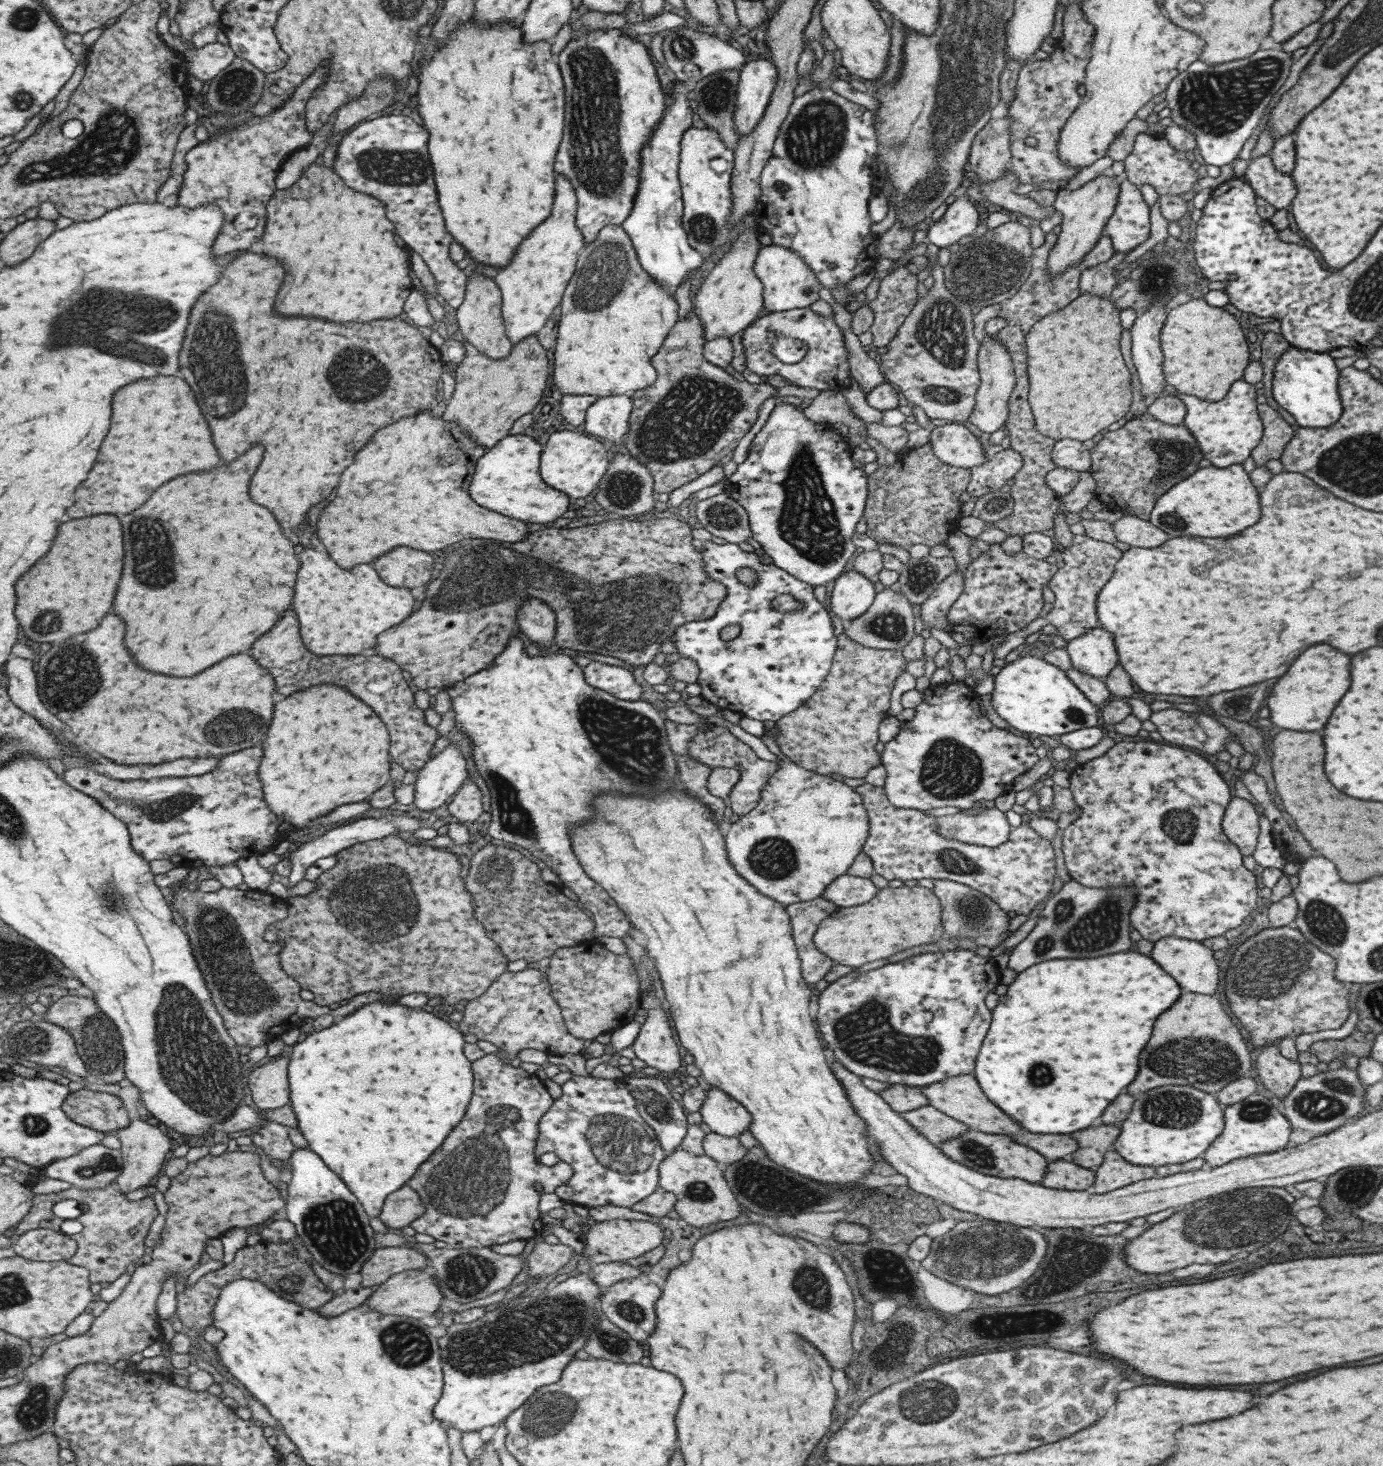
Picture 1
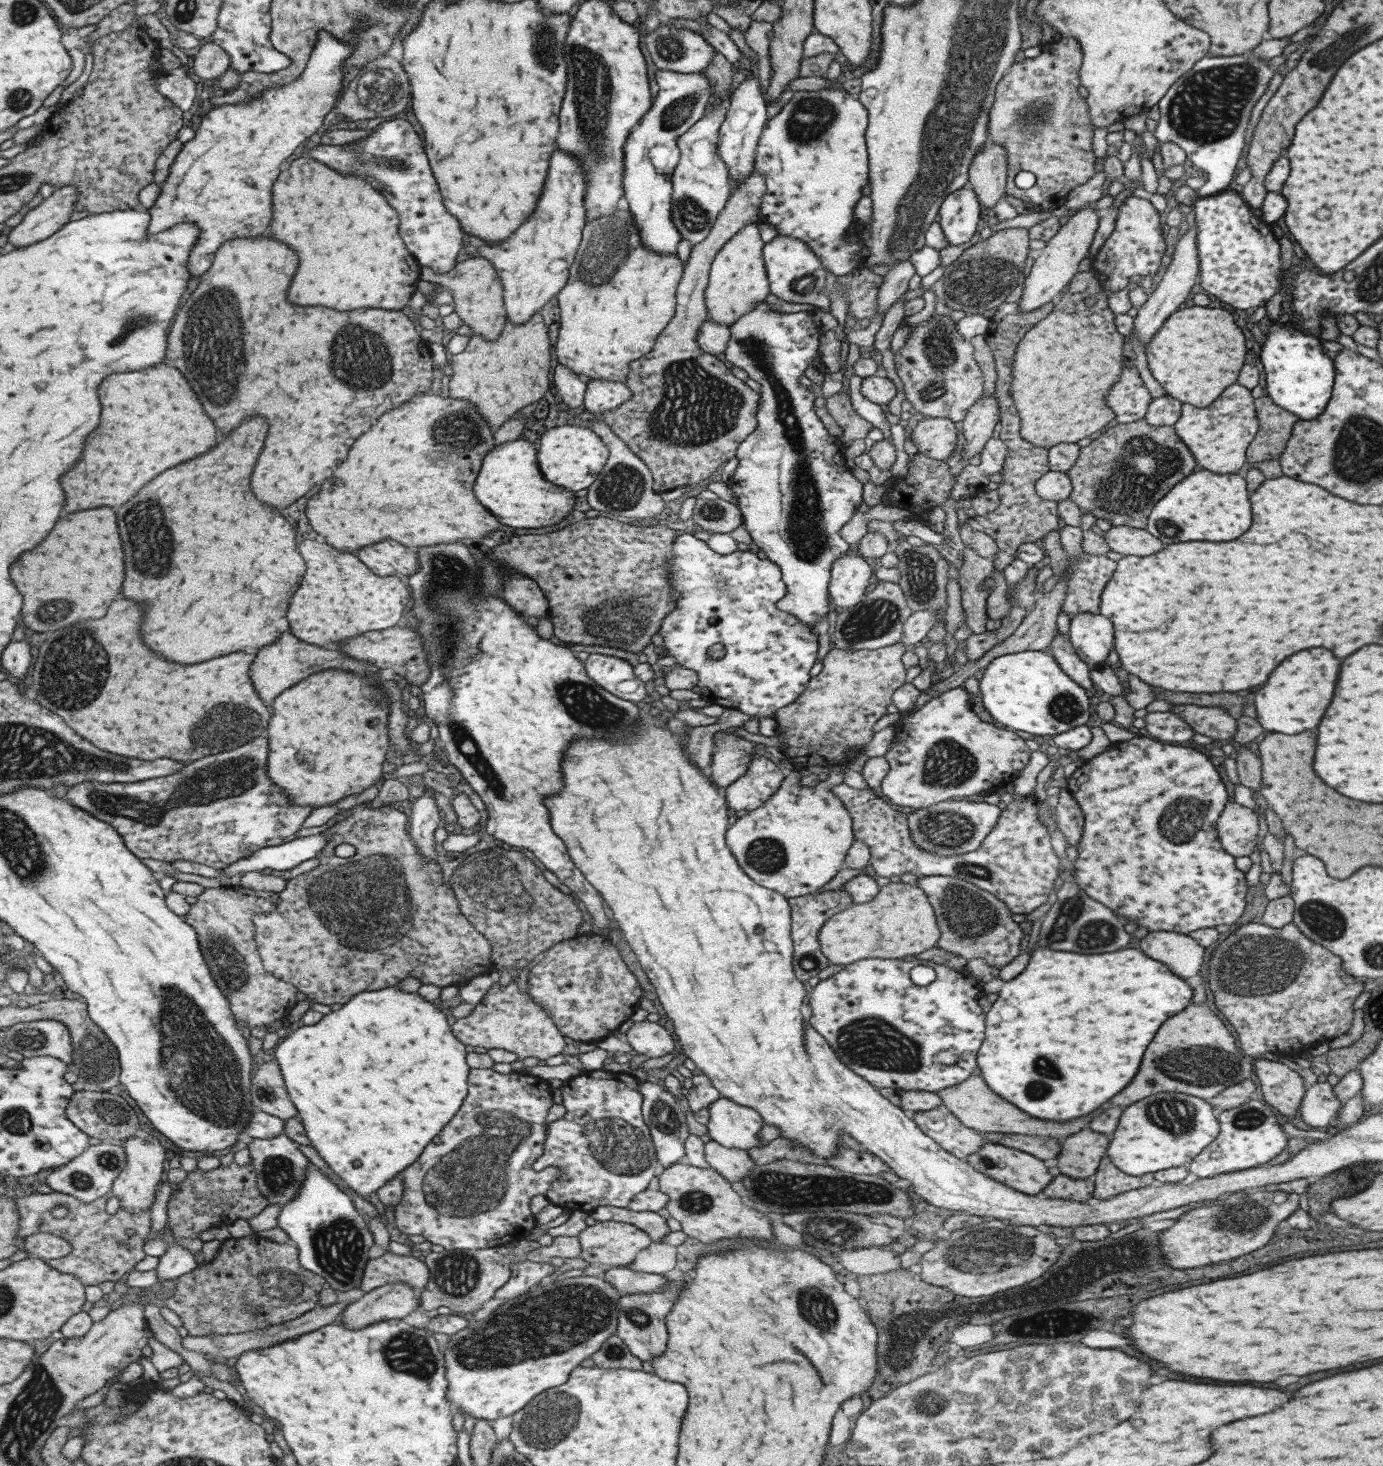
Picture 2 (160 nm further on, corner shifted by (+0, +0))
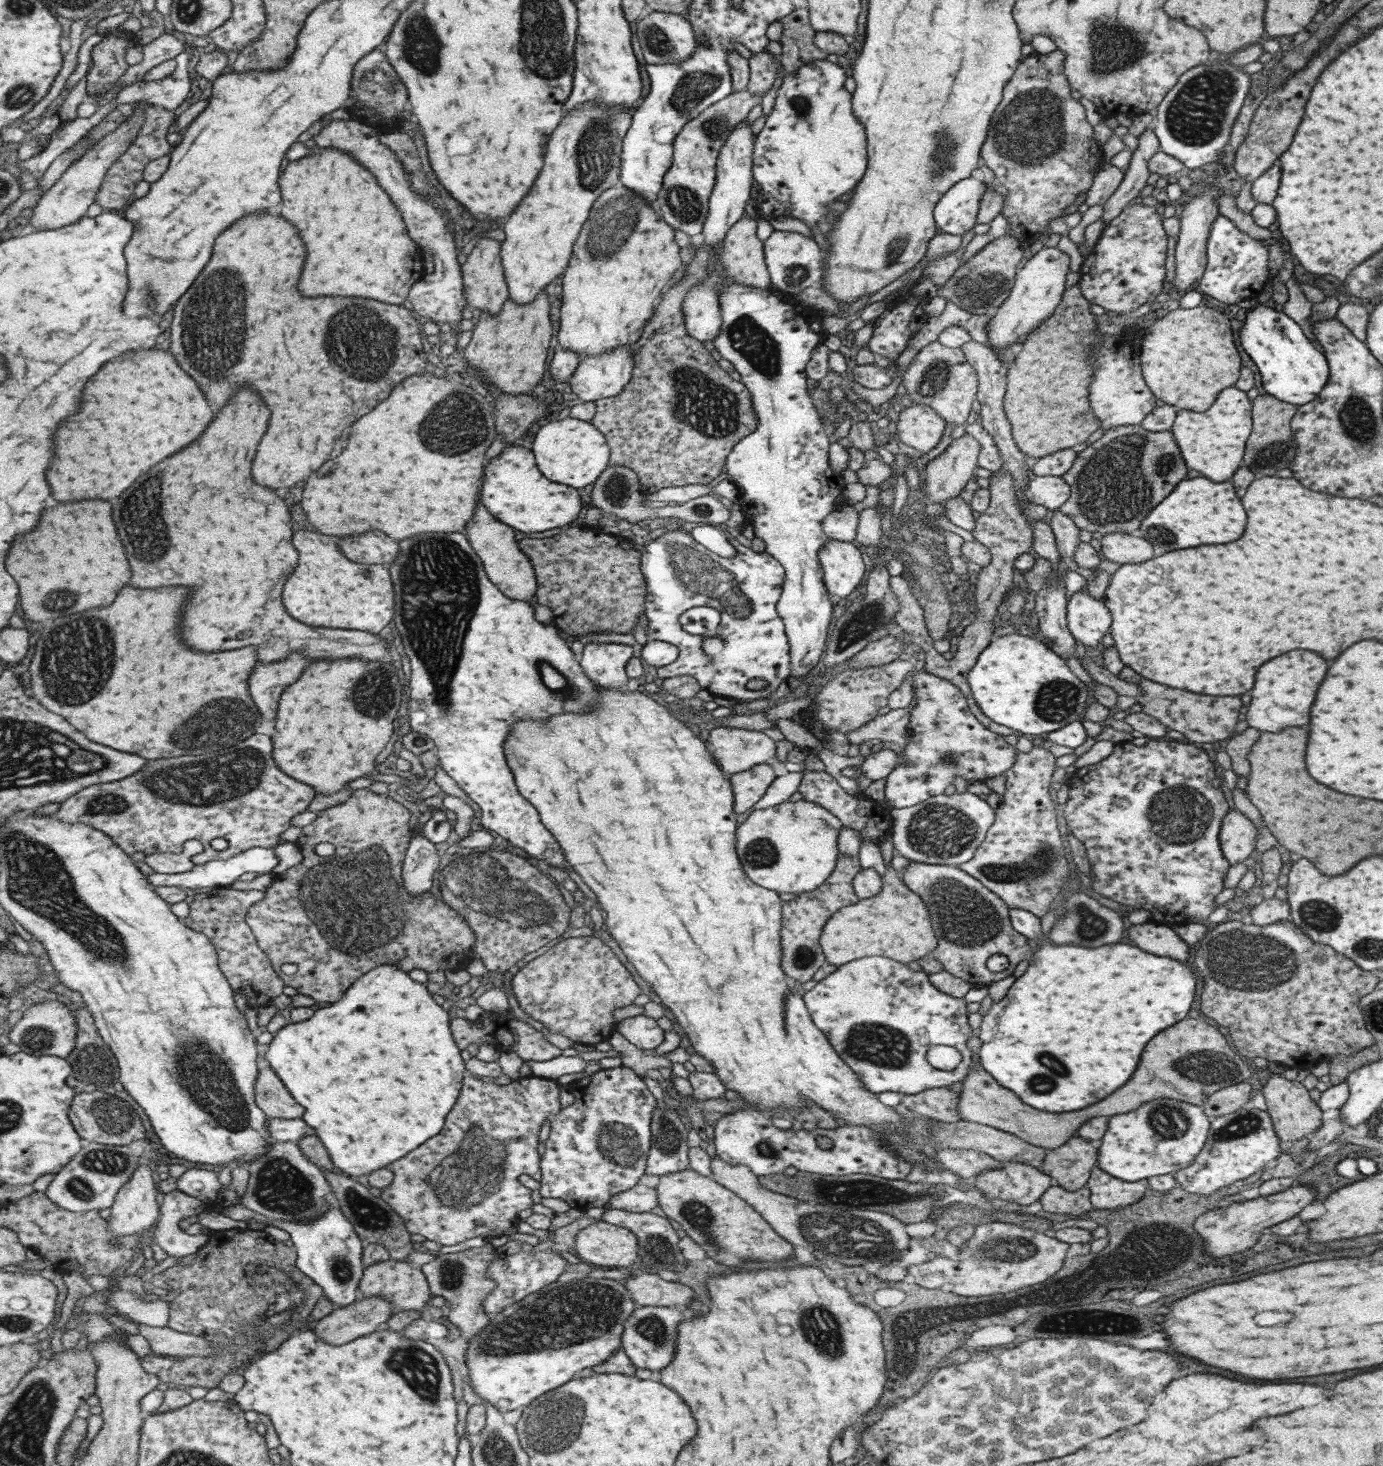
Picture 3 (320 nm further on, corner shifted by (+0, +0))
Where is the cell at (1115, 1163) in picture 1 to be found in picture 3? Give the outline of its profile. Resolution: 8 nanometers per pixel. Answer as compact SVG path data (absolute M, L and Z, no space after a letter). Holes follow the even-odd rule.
M1093 1167L1085 1186L1088 1188L1093 1209L1114 1210L1139 1200L1148 1189L1147 1179L1123 1182Z

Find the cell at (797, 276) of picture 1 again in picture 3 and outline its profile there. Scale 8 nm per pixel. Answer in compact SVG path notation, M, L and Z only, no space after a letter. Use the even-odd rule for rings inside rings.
M774 230L762 242L766 269L773 286L784 293L798 293L807 287L819 287L825 254L812 238L797 232Z

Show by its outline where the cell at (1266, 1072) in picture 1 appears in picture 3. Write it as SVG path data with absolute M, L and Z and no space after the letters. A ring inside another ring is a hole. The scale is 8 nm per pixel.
M1269 1074L1263 1081L1260 1089L1266 1113L1270 1116L1272 1129L1279 1142L1291 1142L1310 1136L1321 1125L1321 1110L1308 1095L1308 1090L1298 1081L1289 1081L1276 1074Z

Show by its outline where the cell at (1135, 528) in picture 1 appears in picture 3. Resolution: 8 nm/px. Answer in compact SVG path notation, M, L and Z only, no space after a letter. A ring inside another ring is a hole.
M1123 533L1105 534L1100 539L1103 556L1117 564L1145 562L1153 557L1153 547L1141 537Z

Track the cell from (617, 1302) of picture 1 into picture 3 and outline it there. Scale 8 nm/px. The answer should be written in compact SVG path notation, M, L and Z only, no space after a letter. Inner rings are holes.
M637 1305L623 1321L620 1348L635 1368L651 1370L655 1375L674 1359L676 1353L675 1329L677 1329L677 1322L680 1322L682 1318L683 1315L675 1308Z

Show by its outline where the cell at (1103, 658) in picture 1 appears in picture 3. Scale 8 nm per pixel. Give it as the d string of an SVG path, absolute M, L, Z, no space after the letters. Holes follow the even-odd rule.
M1077 591L1066 601L1066 625L1075 640L1093 648L1109 630L1110 612L1103 599Z

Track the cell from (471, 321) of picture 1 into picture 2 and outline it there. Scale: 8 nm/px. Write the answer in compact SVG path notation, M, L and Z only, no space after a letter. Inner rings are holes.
M472 257L455 263L446 273L441 274L434 273L426 266L421 266L419 280L438 283L448 289L452 296L454 312L471 335L477 334L487 342L495 342L499 338L506 322L502 284L493 265L486 258Z

